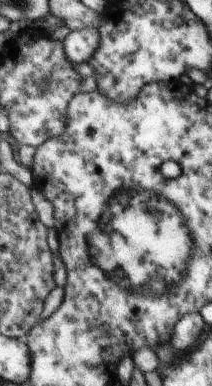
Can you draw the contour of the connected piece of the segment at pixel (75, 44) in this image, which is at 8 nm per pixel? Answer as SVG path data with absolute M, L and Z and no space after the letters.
M98 28L74 30L65 40L65 51L70 62L78 64L89 63L100 48L102 39Z

